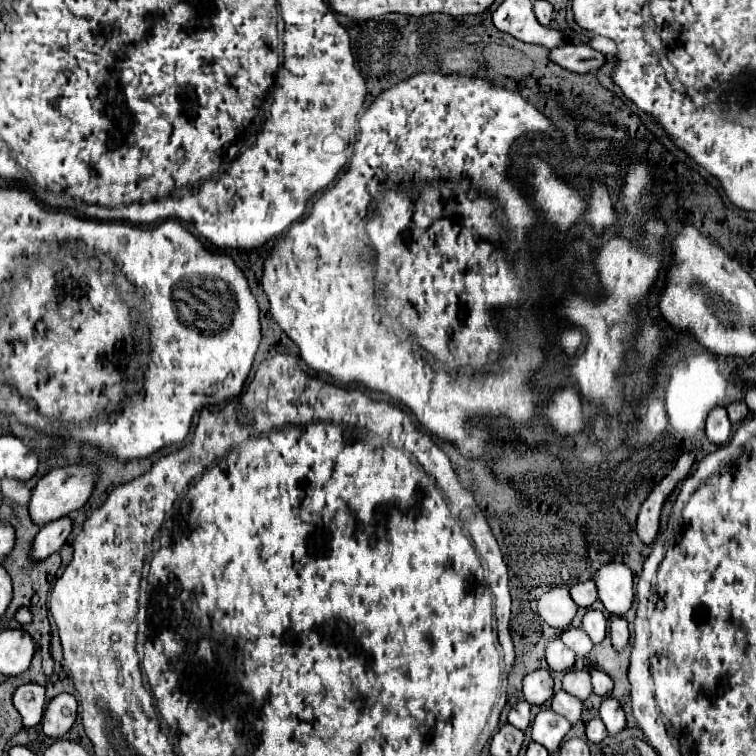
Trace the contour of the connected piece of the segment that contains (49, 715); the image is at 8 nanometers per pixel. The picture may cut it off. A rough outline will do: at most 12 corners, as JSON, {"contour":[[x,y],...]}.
{"contour":[[54,697],[42,717],[44,735],[62,737],[76,721],[76,699]]}

